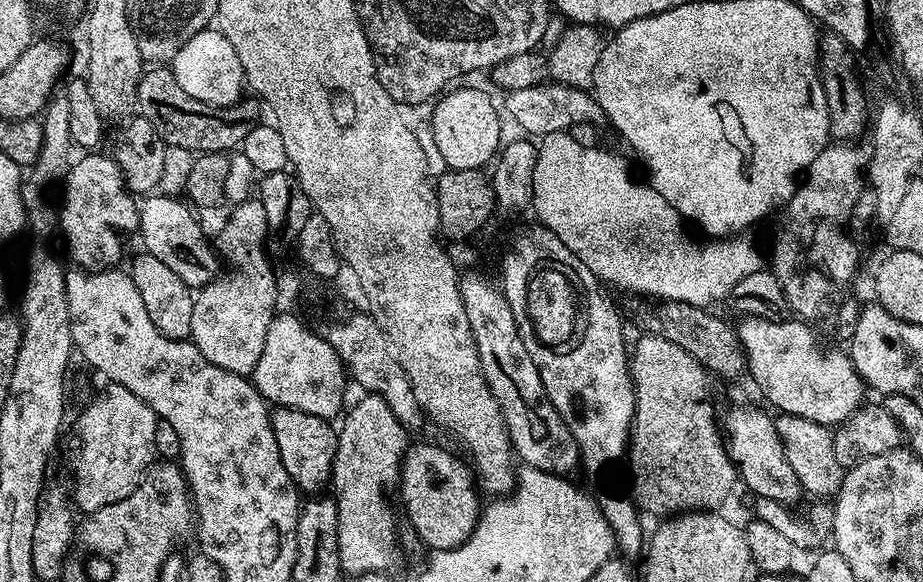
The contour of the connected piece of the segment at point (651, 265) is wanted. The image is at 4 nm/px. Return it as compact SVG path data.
M571 131L555 132L539 141L536 153L538 154L538 162L534 166L531 203L531 207L533 209L536 208L535 219L543 224L545 228L549 228L605 285L611 286L613 284L616 288L622 288L626 292L637 292L640 296L656 296L652 298L660 302L678 300L687 304L693 304L699 308L708 308L712 306L715 300L720 300L727 292L731 293L735 290L738 282L742 282L742 278L747 278L748 275L754 274L759 268L765 267L765 253L763 256L750 241L743 240L743 235L736 234L731 238L712 238L707 241L709 244L703 244L700 240L688 240L687 234L680 229L682 217L676 208L666 198L662 198L662 194L658 194L658 190L654 190L651 183L645 182L643 179L641 179L642 181L635 180L632 177L631 170L628 169L627 162L622 157L615 156L612 152L607 152L604 146L594 148L582 146L582 142L574 142Z

